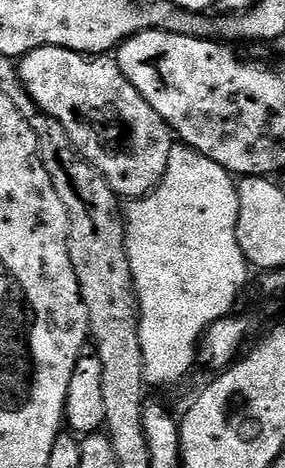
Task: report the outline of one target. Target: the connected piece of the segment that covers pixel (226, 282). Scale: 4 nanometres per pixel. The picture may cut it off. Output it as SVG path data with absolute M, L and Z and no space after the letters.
M183 143L173 144L170 151L168 166L164 172L164 177L159 185L147 193L145 197L138 197L129 200L126 205L126 220L124 222L124 233L126 234L126 247L128 248L128 258L130 259L130 271L136 284L136 298L140 301L140 338L142 339L142 355L144 356L144 380L149 386L152 385L176 385L179 381L184 381L192 373L192 368L196 365L196 355L198 359L198 346L207 330L215 321L222 320L233 312L236 300L240 297L240 292L244 289L244 284L248 281L250 266L246 258L242 255L242 247L238 247L238 191L237 182L233 174L227 169L223 169L214 159L206 159L198 151L194 151Z

